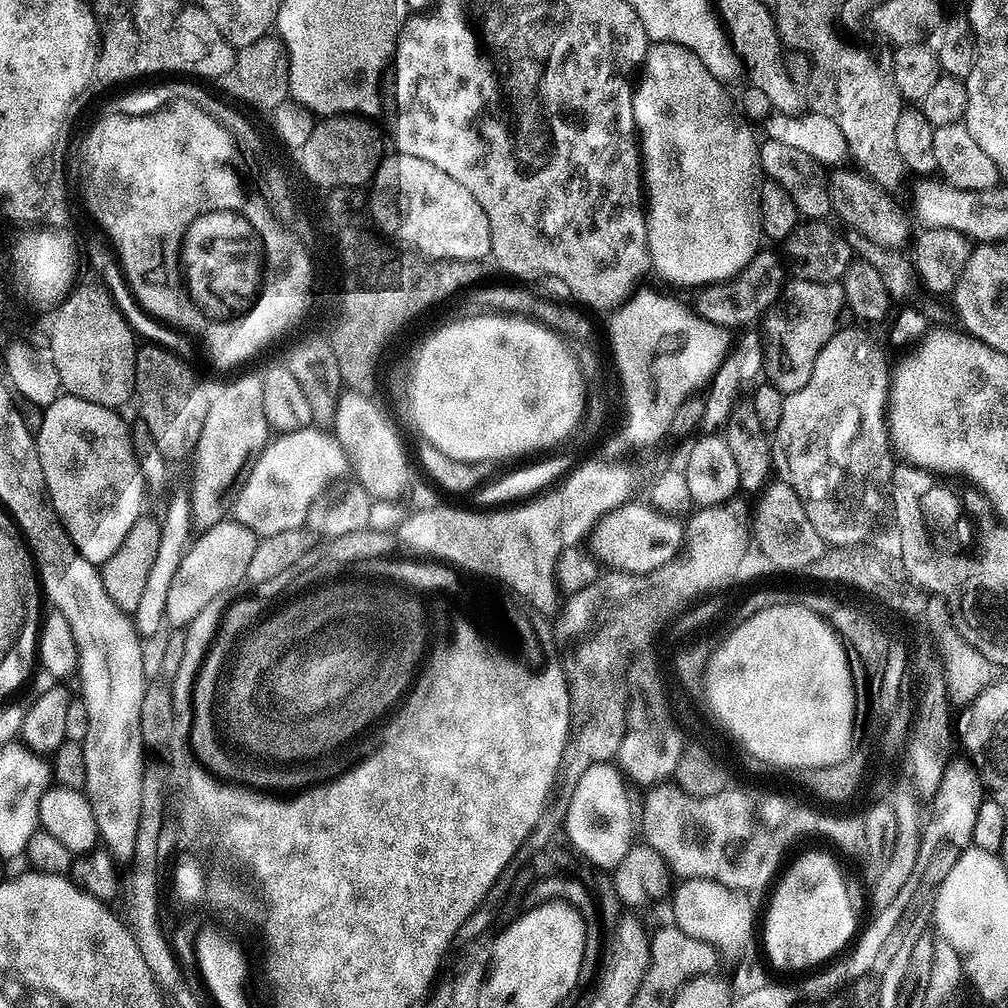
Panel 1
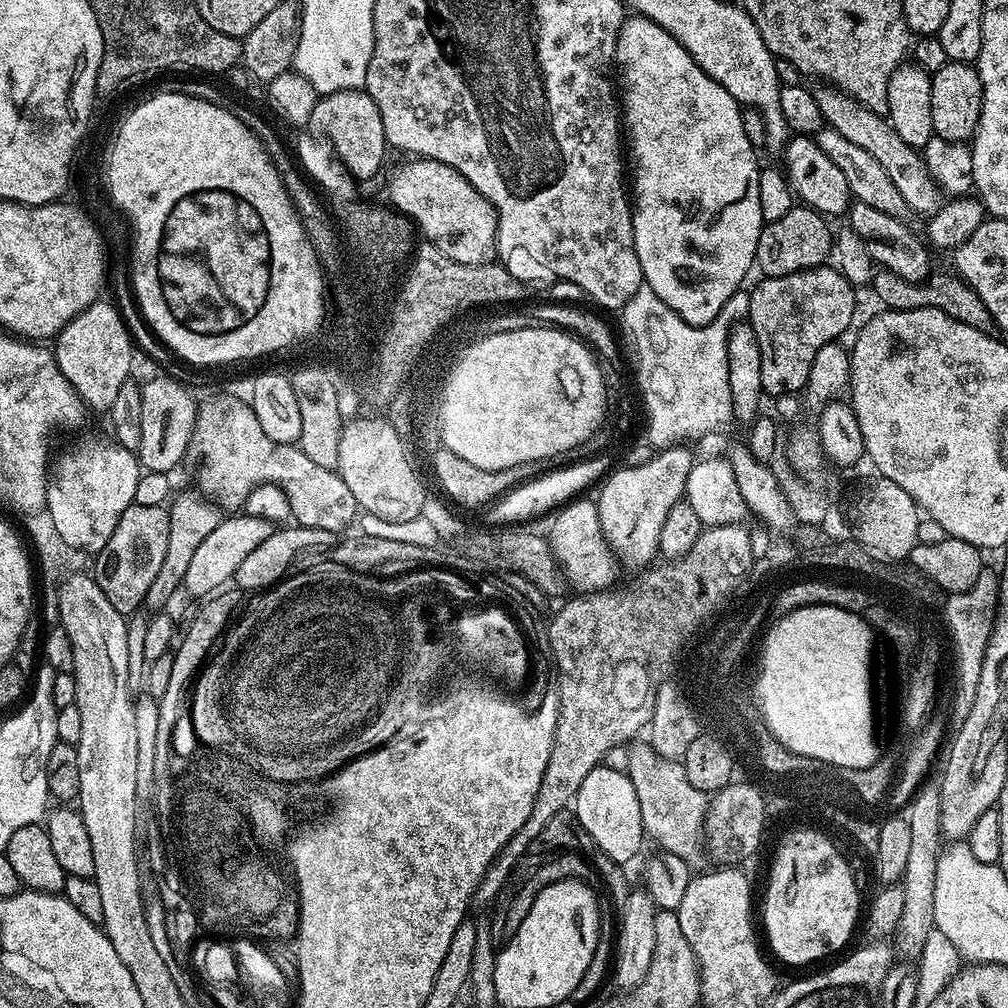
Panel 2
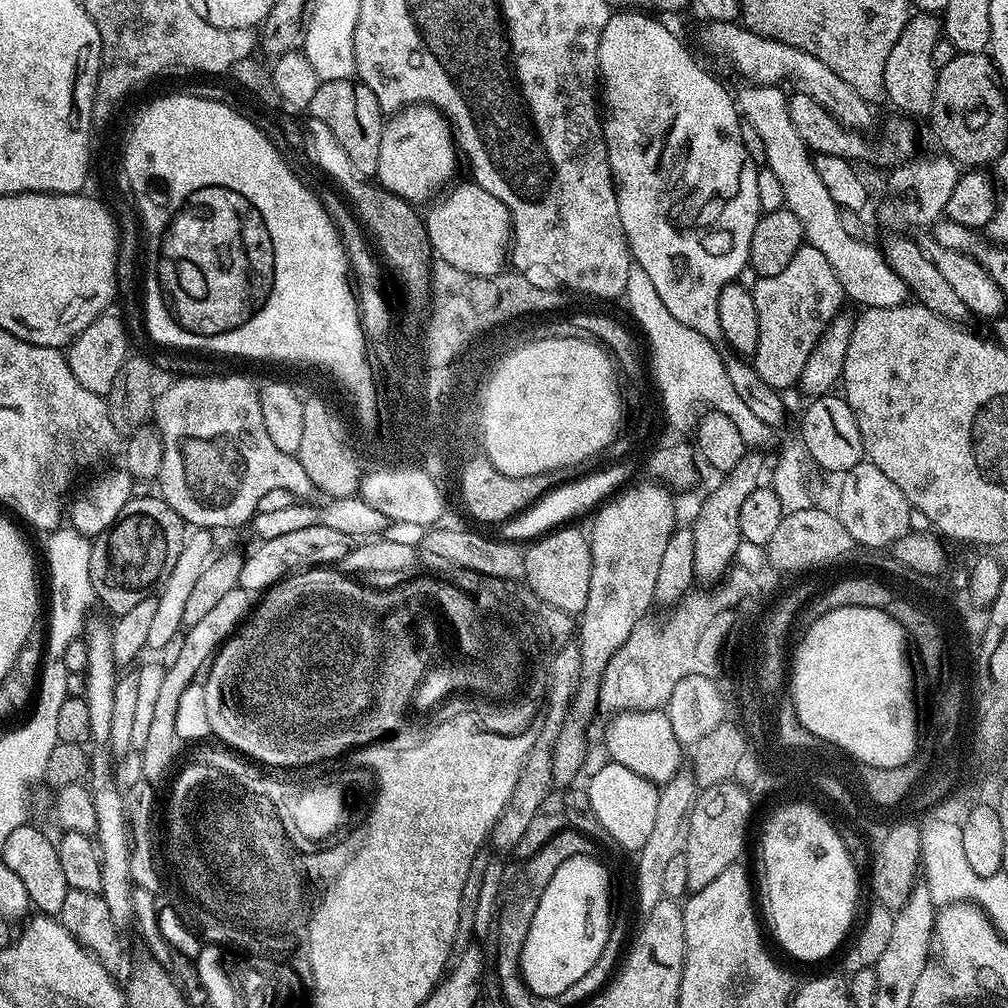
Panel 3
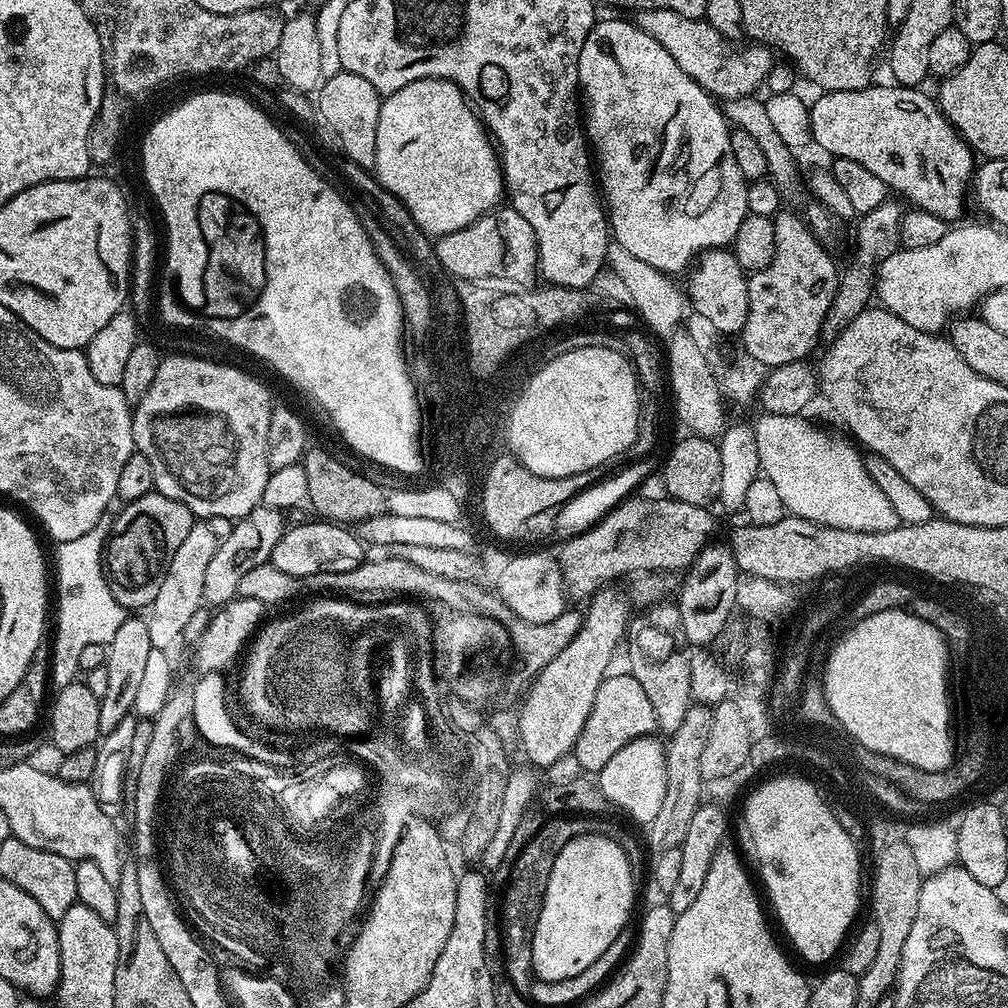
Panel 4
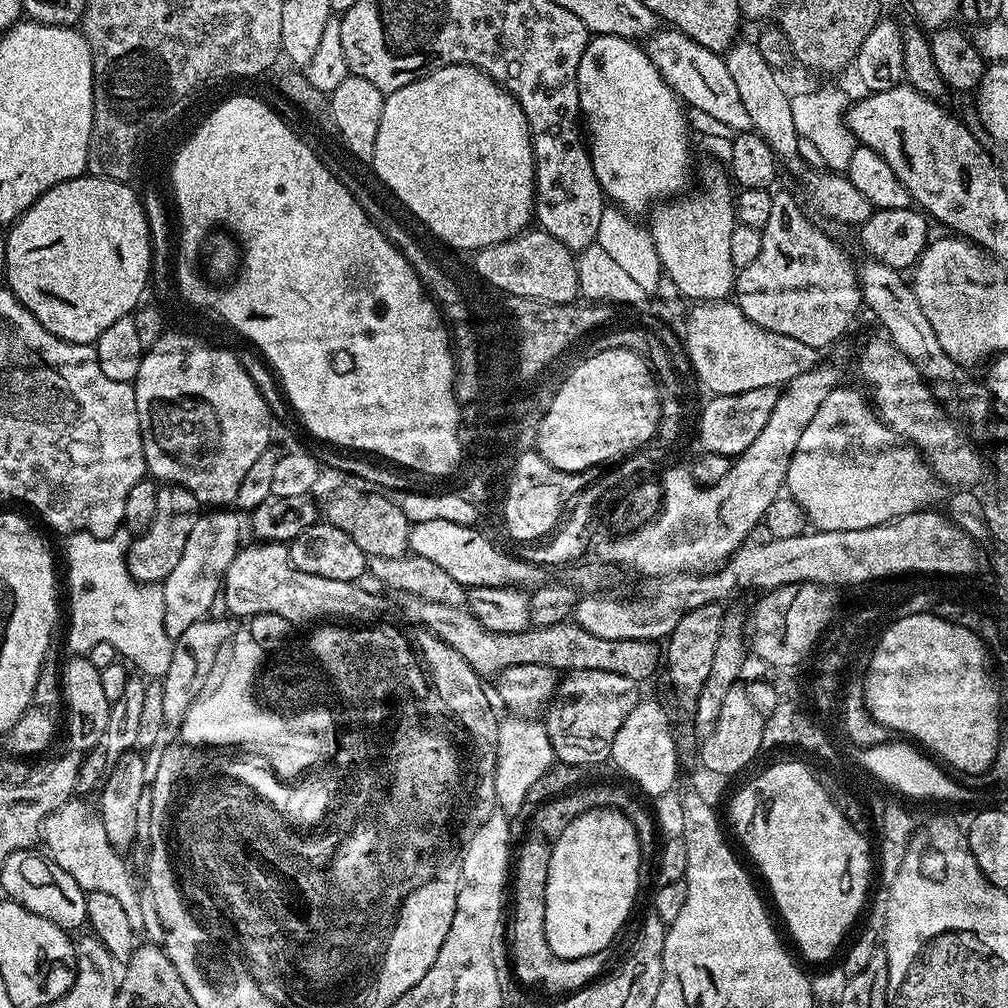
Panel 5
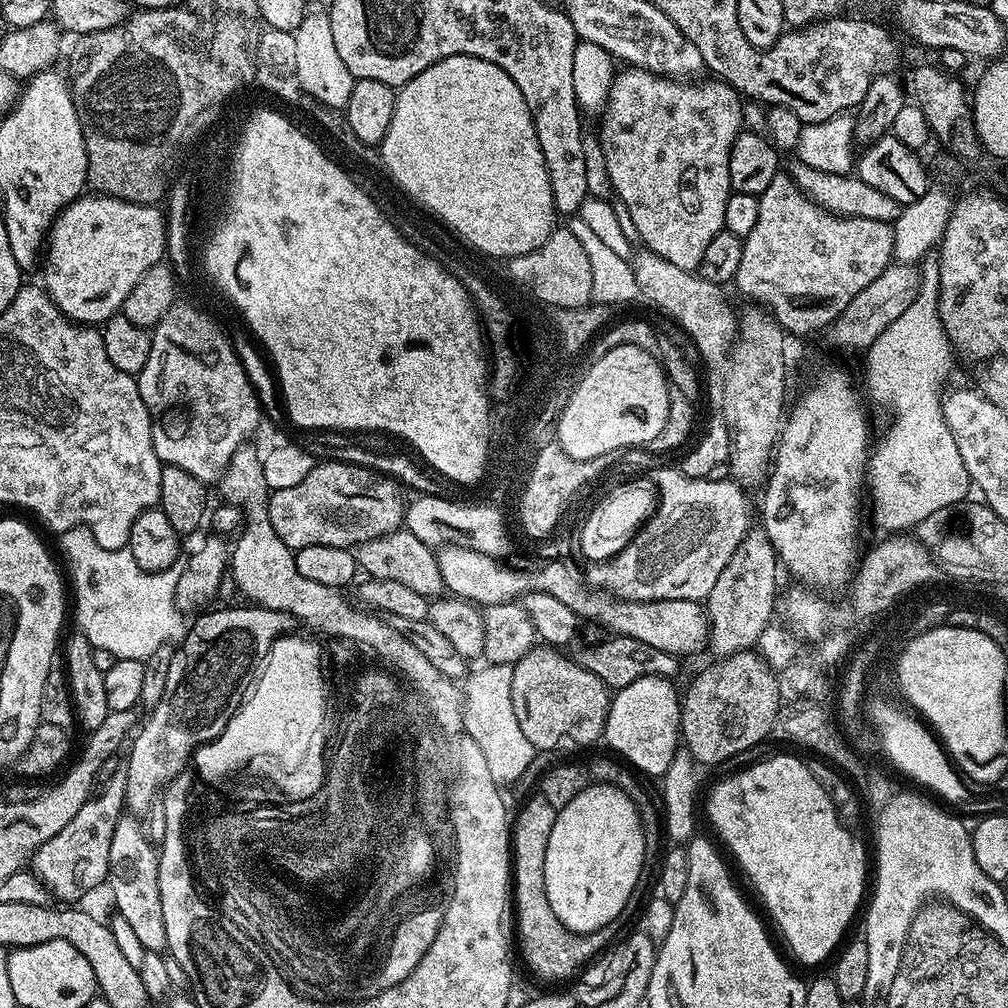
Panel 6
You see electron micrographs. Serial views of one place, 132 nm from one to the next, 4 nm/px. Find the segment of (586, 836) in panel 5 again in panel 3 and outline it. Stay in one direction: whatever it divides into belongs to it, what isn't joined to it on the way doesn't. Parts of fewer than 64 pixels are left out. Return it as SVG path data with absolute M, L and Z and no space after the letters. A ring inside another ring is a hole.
M576 854L566 858L554 878L548 880L542 898L536 901L536 909L530 914L526 942L522 946L520 969L526 986L535 996L560 996L562 990L570 990L582 974L586 974L598 961L608 940L614 917L613 905L608 905L608 872L592 856Z

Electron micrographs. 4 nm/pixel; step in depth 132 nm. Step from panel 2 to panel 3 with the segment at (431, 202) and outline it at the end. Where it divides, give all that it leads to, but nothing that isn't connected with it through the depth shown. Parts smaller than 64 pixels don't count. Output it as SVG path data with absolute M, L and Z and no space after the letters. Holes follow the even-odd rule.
M474 182L467 183L449 187L449 192L426 212L432 250L439 259L450 262L450 266L458 270L466 270L466 274L496 276L505 271L510 260L512 219L508 207L498 202L494 194L482 190L482 186Z

